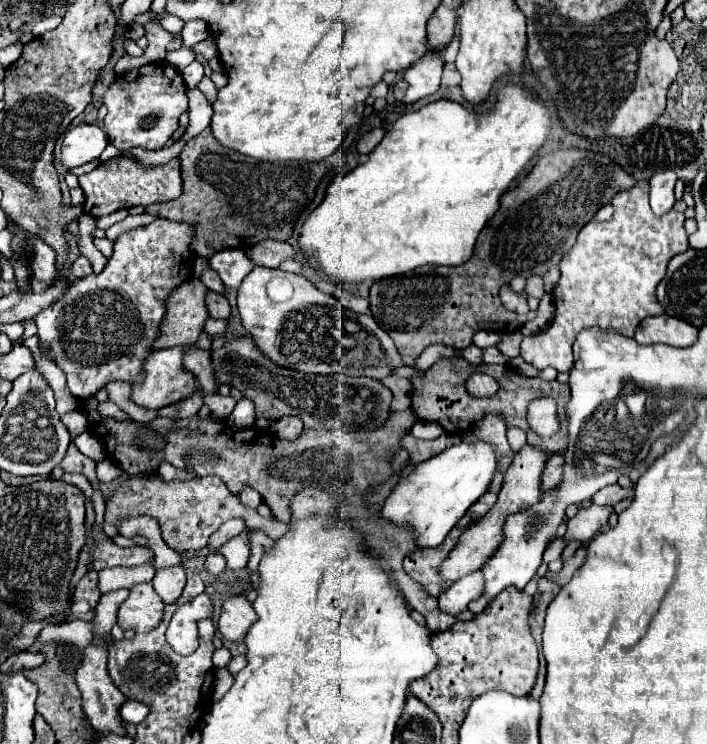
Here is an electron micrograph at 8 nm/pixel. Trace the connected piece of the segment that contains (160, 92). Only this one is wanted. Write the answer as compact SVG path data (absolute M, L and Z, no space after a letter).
M155 62L141 66L139 70L131 70L125 76L119 76L105 92L105 106L107 106L107 116L105 116L105 130L109 134L109 144L115 146L121 154L133 150L133 148L143 148L143 150L159 150L167 144L171 134L179 128L179 116L187 108L187 86L181 78L181 72L175 70L169 62Z

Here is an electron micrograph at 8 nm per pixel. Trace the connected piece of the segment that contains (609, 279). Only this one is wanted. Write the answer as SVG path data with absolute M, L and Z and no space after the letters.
M645 180L631 190L619 192L611 204L615 208L613 218L607 222L593 220L583 226L575 246L561 258L561 280L553 290L553 322L547 330L523 338L521 358L539 370L551 366L557 372L569 372L573 366L571 346L585 326L613 328L631 338L643 318L663 314L655 288L665 276L669 260L689 248L683 228L685 216L653 216L649 210L649 184Z

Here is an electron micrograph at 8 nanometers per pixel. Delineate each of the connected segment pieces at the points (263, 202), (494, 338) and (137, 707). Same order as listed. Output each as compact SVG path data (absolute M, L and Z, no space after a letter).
M205 128L199 136L195 136L193 140L189 140L181 152L181 176L183 176L183 194L177 198L177 200L171 200L171 202L165 202L165 204L153 204L153 206L147 206L145 212L147 214L153 214L157 218L169 218L169 220L175 220L175 222L191 222L195 224L195 238L191 242L191 248L197 256L203 256L203 258L211 258L213 254L225 250L225 248L235 248L235 218L237 218L237 242L241 242L243 248L239 250L247 250L251 246L255 246L257 242L265 240L265 238L273 238L273 240L289 240L291 234L293 234L293 228L295 228L295 222L299 220L299 216L303 216L303 212L309 208L311 200L315 198L315 190L323 178L323 174L327 172L327 162L321 160L321 162L259 162L255 158L249 158L249 156L243 156L239 152L233 152L233 150L227 150L223 148L211 134L211 128Z
M483 330L483 332L477 332L473 336L473 344L481 349L489 348L489 346L499 346L499 342L501 342L501 336L497 332Z
M127 700L125 704L121 704L119 708L119 716L123 722L133 722L133 724L139 724L145 716L149 714L149 708L141 702L133 702L133 700Z

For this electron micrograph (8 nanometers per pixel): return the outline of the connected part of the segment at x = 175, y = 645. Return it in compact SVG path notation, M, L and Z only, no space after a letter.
M199 594L197 598L183 604L167 626L167 642L171 644L171 648L181 656L195 652L195 648L199 646L197 624L201 618L211 616L213 616L213 600L209 594Z

